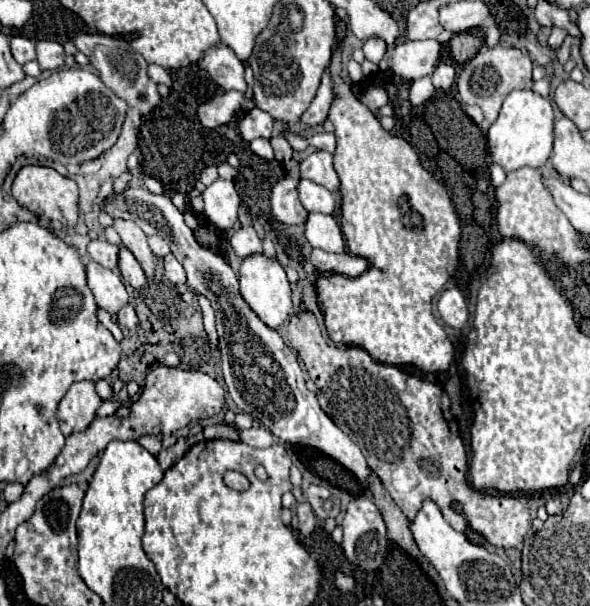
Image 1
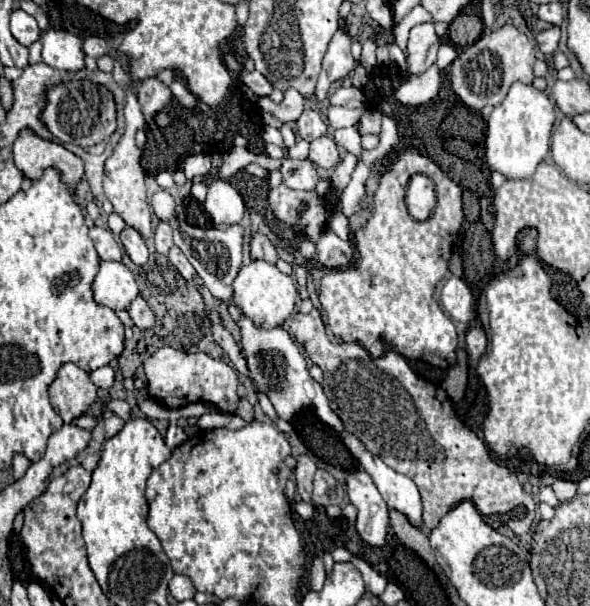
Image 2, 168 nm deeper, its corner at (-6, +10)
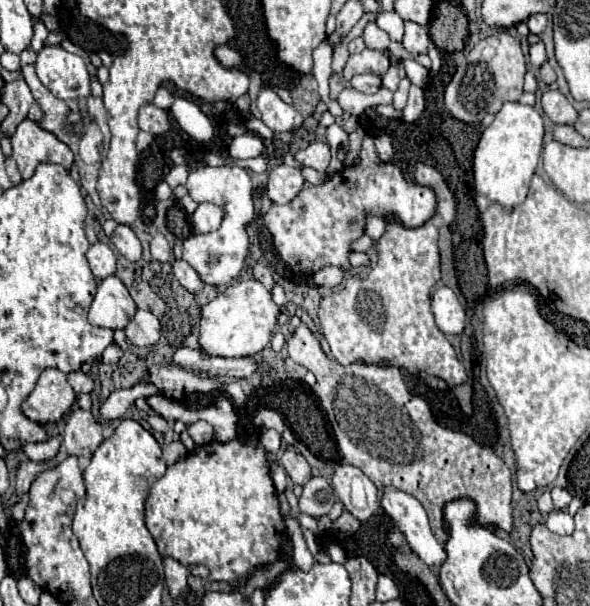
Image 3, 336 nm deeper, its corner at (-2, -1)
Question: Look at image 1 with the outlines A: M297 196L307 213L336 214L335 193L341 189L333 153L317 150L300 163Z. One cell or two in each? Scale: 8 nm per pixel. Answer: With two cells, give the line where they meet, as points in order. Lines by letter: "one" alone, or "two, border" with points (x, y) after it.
A: two, border (301, 178), (305, 177), (320, 183), (334, 193)

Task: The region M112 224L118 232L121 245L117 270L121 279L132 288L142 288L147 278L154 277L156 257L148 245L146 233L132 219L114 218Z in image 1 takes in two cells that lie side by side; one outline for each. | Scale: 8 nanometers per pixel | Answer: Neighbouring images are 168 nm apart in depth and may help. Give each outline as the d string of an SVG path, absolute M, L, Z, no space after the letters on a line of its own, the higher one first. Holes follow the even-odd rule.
M114 218L113 220L112 226L120 236L121 245L134 254L147 278L154 277L157 268L156 257L148 245L146 233L132 219Z
M119 245L117 270L121 279L134 289L142 288L147 282L142 266L124 245Z

